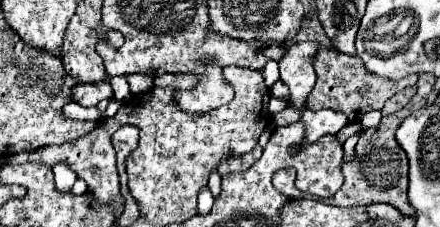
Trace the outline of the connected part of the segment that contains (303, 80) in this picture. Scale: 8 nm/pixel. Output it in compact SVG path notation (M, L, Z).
M305 41L305 43L293 43L285 51L285 59L281 59L281 81L291 89L291 105L305 107L305 99L311 93L311 87L315 83L315 71L313 71L313 57L319 49L319 43Z

